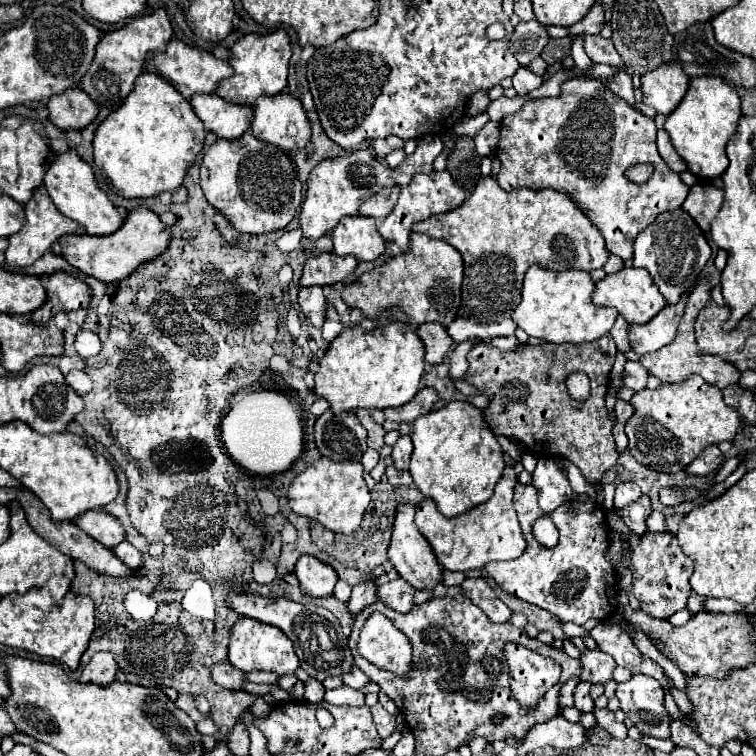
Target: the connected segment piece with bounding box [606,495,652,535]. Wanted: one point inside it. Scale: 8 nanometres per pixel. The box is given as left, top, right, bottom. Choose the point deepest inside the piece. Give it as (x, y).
(634, 515)

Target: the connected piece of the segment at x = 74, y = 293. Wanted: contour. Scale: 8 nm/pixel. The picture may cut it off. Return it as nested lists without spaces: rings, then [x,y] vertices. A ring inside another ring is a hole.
[[[64,271],[50,275],[50,283],[46,285],[46,291],[48,291],[46,303],[42,305],[42,309],[38,309],[30,315],[32,323],[46,325],[48,319],[52,319],[58,311],[86,309],[90,303],[88,285],[82,279],[72,277]]]

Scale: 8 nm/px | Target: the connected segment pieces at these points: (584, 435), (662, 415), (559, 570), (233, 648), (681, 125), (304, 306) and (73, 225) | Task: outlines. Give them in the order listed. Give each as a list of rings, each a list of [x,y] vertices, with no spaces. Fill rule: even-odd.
[[[604,335],[602,339],[596,339],[594,343],[582,343],[582,347],[554,347],[554,345],[524,343],[524,345],[518,345],[514,351],[500,351],[494,345],[476,345],[468,353],[470,367],[464,379],[490,399],[488,407],[484,409],[484,417],[494,435],[508,437],[510,441],[518,443],[526,453],[534,453],[536,457],[542,457],[542,459],[564,457],[582,471],[582,475],[586,477],[590,485],[596,485],[602,481],[604,473],[612,469],[618,461],[618,453],[616,453],[614,437],[612,437],[614,421],[610,419],[610,413],[604,403],[614,359],[616,359],[616,347],[610,335]],[[572,371],[584,371],[592,383],[592,393],[582,403],[570,399],[566,391],[564,381]]]
[[[690,375],[690,379],[680,385],[664,383],[656,391],[642,389],[630,403],[634,415],[626,425],[626,435],[630,439],[628,449],[638,463],[660,473],[684,471],[706,447],[734,439],[740,427],[738,413],[724,403],[722,391],[706,383],[700,375]]]
[[[516,485],[514,491],[514,511],[518,513],[518,521],[526,539],[526,549],[524,553],[514,559],[514,561],[502,561],[502,563],[488,563],[484,567],[484,571],[496,581],[496,585],[500,589],[504,589],[506,593],[528,601],[540,609],[546,609],[548,613],[552,613],[558,621],[562,623],[576,623],[582,625],[588,619],[610,619],[616,611],[616,579],[614,579],[614,569],[612,563],[606,559],[606,551],[608,551],[608,525],[606,525],[606,515],[604,511],[576,511],[574,503],[564,503],[562,507],[558,507],[556,511],[550,513],[550,519],[554,521],[554,525],[560,531],[560,541],[554,549],[546,549],[542,547],[534,537],[532,537],[532,525],[538,517],[544,515],[544,511],[538,507],[538,499],[536,499],[536,491],[532,485]]]
[[[242,617],[230,629],[228,661],[244,673],[258,669],[258,671],[274,671],[278,675],[290,675],[300,665],[290,639],[286,639],[286,635],[278,631],[278,627],[270,627],[266,623],[258,623],[256,619],[242,619]]]
[[[694,77],[686,97],[676,111],[666,117],[664,129],[668,131],[676,153],[686,161],[686,171],[698,179],[716,179],[728,167],[726,143],[738,129],[740,117],[740,97],[732,85],[724,83],[720,77]]]
[[[300,287],[298,293],[298,305],[302,313],[306,315],[308,323],[314,327],[322,327],[326,321],[326,299],[322,293],[322,287]]]
[[[42,187],[34,191],[32,199],[24,205],[24,211],[26,211],[26,225],[22,227],[22,231],[18,231],[16,235],[12,235],[12,237],[8,239],[10,247],[8,247],[8,251],[6,251],[6,265],[10,265],[10,267],[28,267],[28,265],[32,265],[32,263],[34,263],[36,259],[40,259],[62,235],[74,235],[74,233],[76,233],[76,235],[82,235],[82,233],[86,233],[86,229],[84,229],[80,223],[76,223],[74,219],[62,215],[62,213],[56,209],[56,205],[54,205],[52,199],[44,193]]]

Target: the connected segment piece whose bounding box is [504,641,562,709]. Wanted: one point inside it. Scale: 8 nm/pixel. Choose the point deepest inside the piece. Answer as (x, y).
(526, 668)

